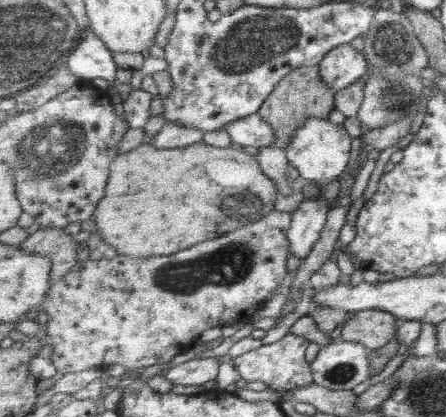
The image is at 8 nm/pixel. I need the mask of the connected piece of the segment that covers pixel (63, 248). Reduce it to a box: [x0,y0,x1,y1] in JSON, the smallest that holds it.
[21,228,83,286]

